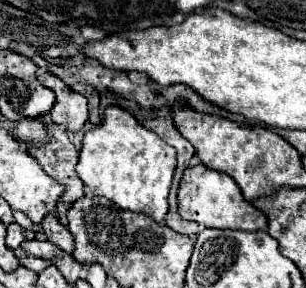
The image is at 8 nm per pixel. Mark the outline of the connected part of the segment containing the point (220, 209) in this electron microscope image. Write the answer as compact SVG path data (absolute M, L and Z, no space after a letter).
M204 165L186 169L182 181L180 181L180 191L178 191L178 211L182 219L196 221L202 227L216 227L216 229L240 229L240 231L260 231L268 225L268 219L262 211L252 207L242 197L242 191L238 185L232 181L230 175L208 169Z

